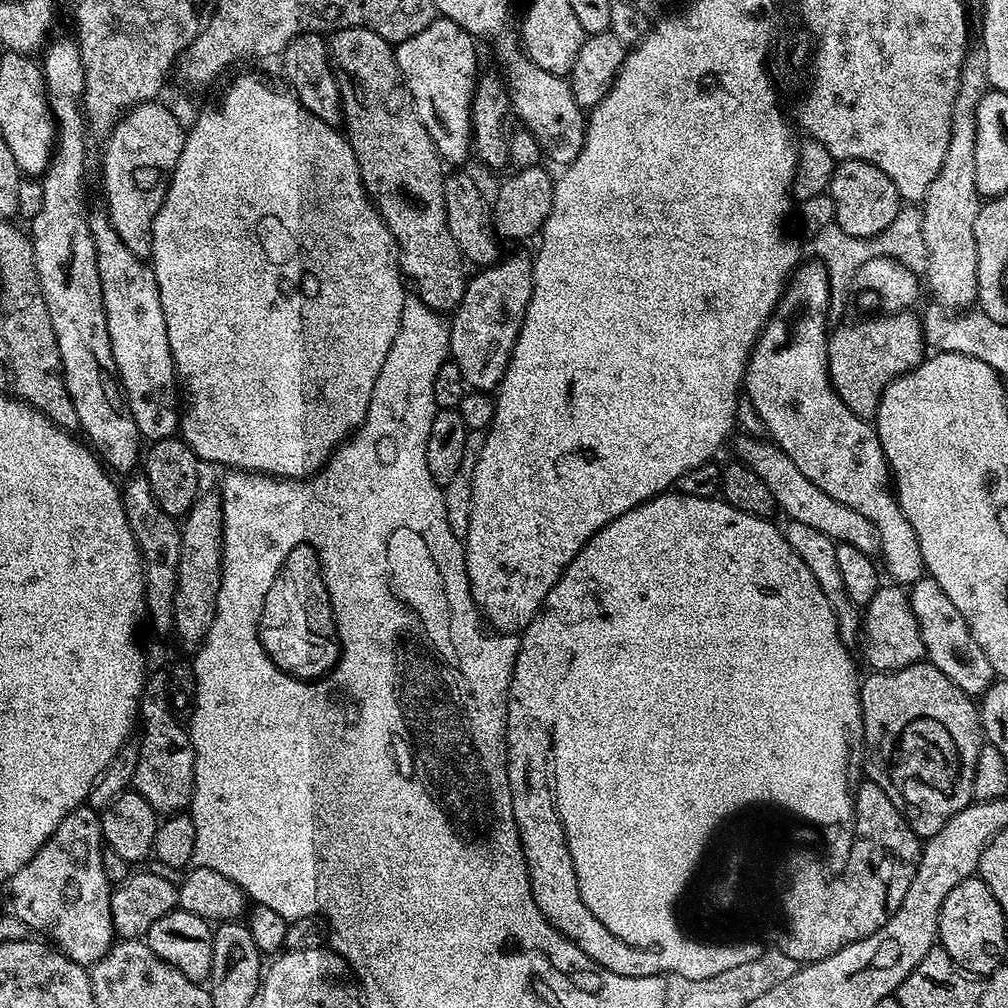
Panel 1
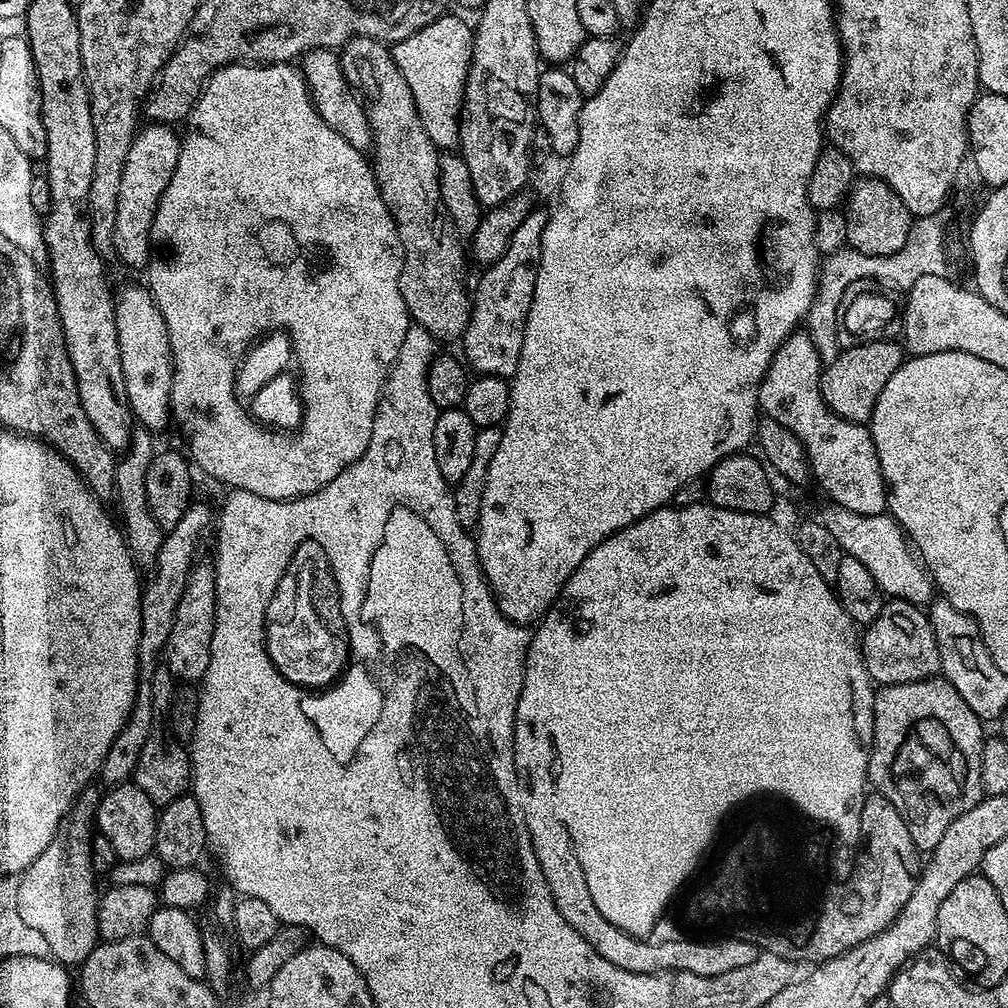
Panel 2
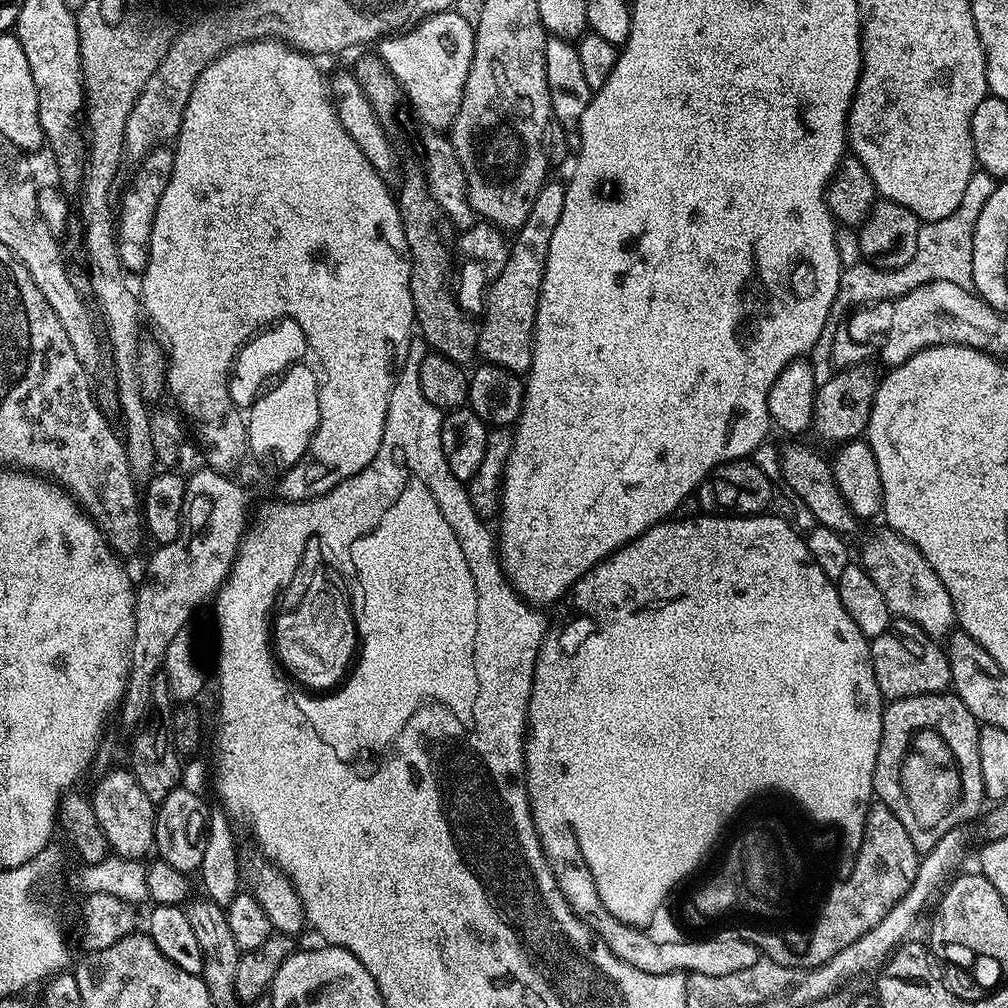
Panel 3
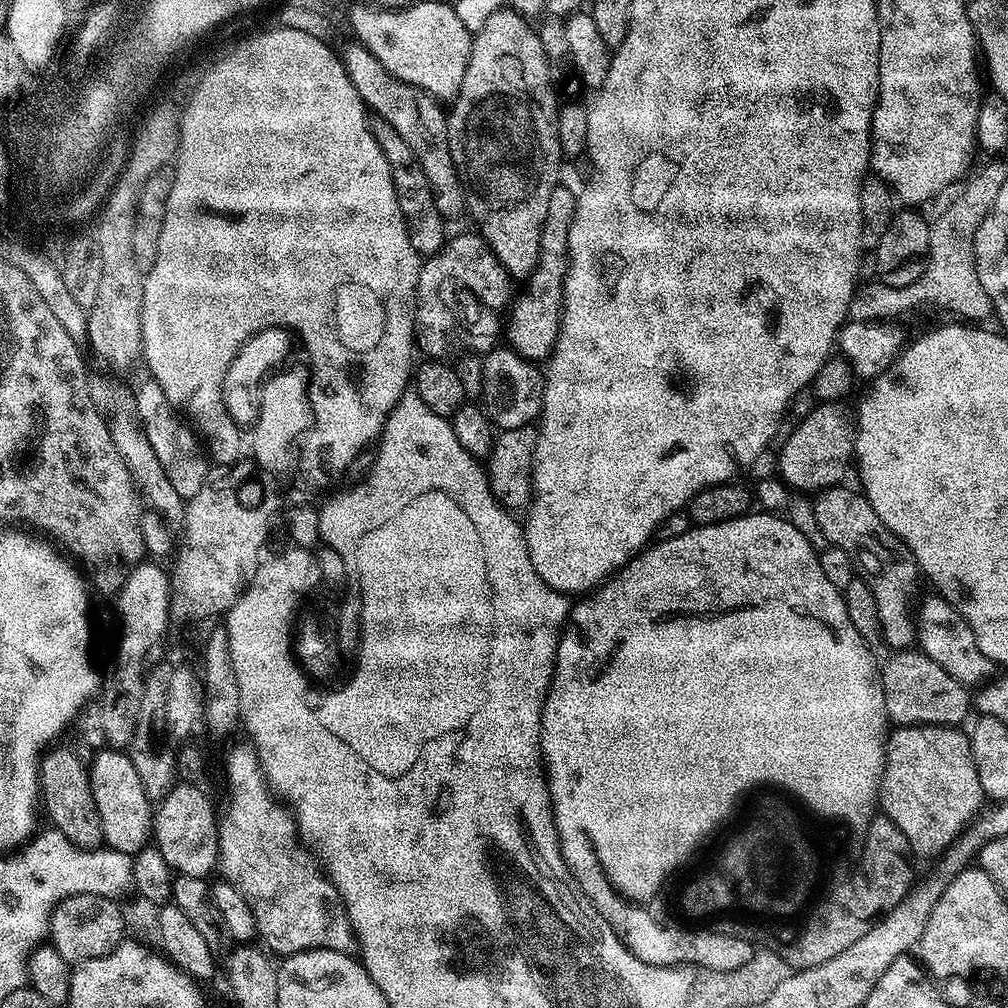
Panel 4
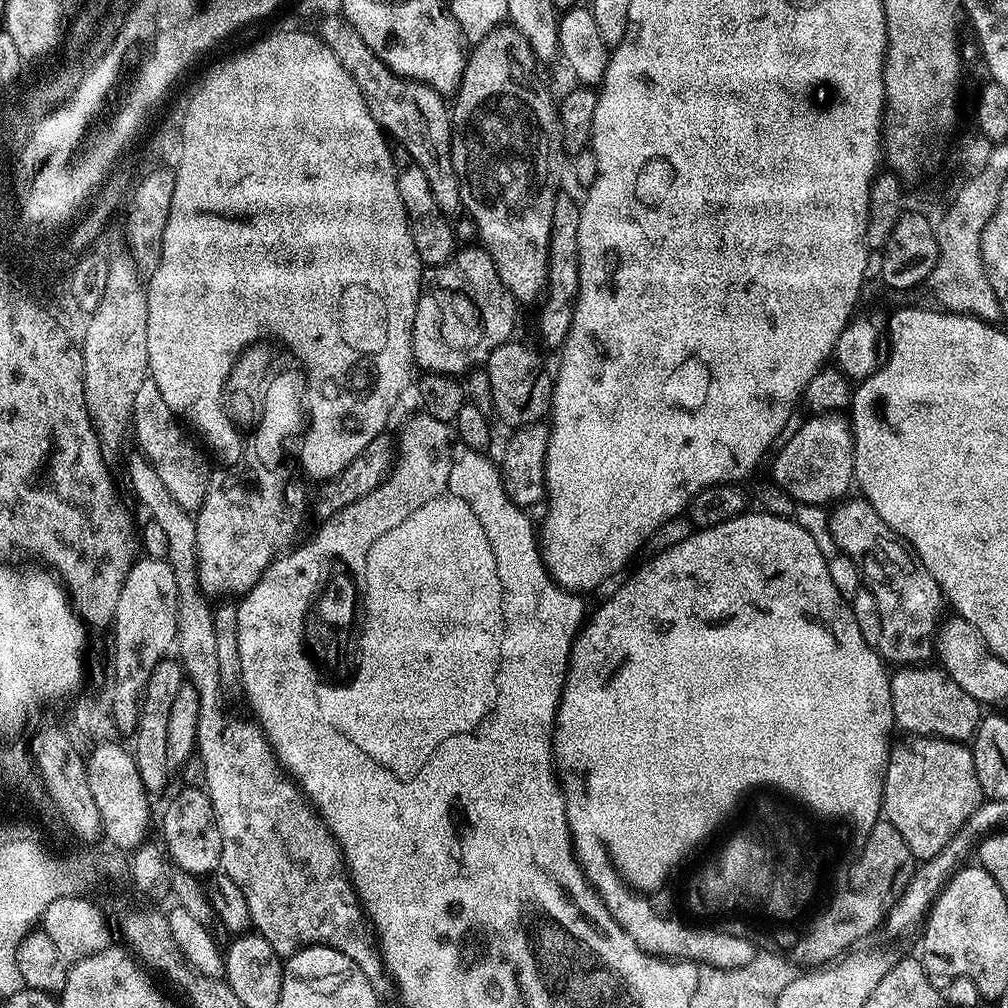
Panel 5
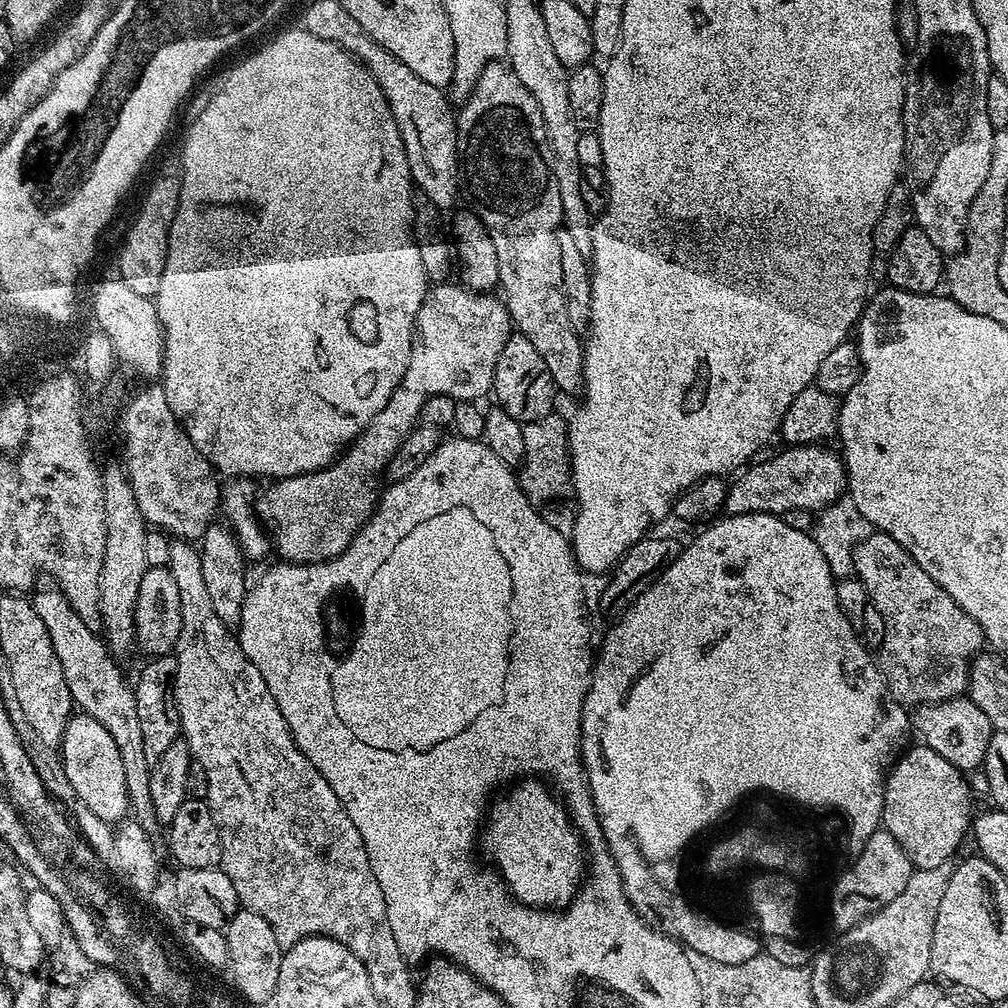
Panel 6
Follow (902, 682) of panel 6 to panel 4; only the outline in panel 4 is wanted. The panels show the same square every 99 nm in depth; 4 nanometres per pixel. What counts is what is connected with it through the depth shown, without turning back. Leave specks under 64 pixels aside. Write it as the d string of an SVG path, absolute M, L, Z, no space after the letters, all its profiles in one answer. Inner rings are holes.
M831 486L821 488L815 493L812 500L814 518L818 518L818 526L822 529L825 541L833 548L846 550L850 554L853 565L862 571L862 578L870 586L874 594L874 602L878 602L878 618L880 619L880 634L883 643L889 644L892 650L908 650L913 647L916 640L916 625L913 617L908 616L908 603L912 600L912 591L916 588L916 576L918 569L916 560L912 557L912 552L894 535L891 530L884 525L882 518L874 514L874 506L859 491L845 486Z

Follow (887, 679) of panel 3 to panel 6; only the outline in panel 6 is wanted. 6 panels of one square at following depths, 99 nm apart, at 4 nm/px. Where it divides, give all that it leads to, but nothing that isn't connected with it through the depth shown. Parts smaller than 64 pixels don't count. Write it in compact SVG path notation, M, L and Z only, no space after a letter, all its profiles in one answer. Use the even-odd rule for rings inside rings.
M971 698L942 700L919 705L911 713L910 724L914 732L924 739L921 741L927 747L942 754L961 770L979 769L983 765L986 746L990 746L990 738L994 731L990 718L986 718L986 714Z

